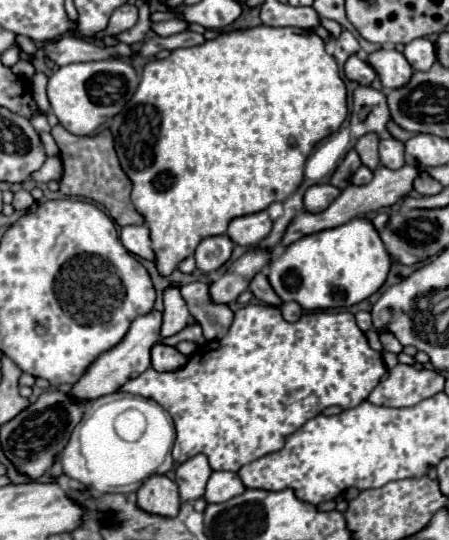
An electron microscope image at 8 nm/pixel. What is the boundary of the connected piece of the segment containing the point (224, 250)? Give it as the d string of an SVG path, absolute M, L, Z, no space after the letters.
M225 234L203 238L197 246L197 268L201 272L213 272L219 270L229 258L231 258L233 242Z

